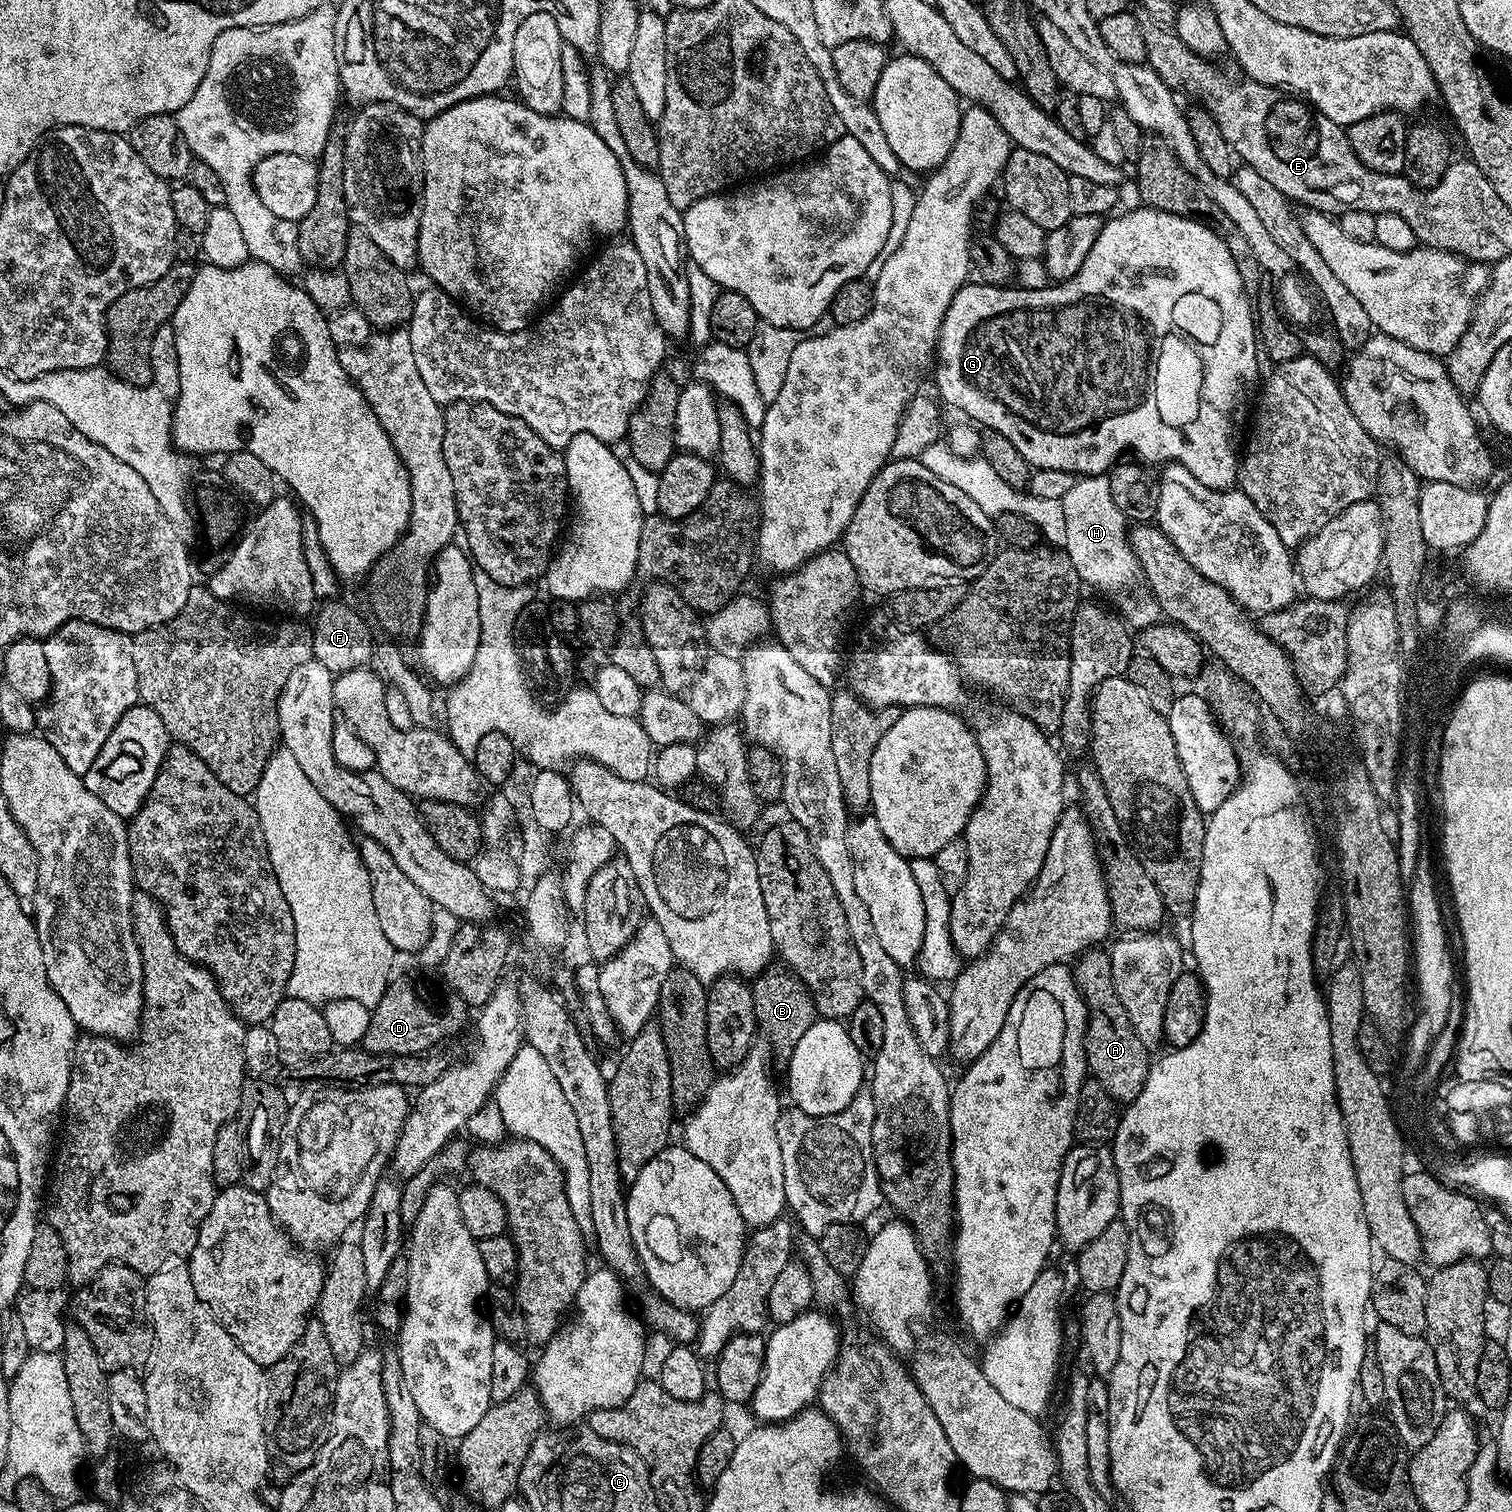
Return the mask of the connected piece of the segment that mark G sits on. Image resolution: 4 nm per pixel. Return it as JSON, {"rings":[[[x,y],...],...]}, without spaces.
{"rings":[[[1143,206],[1133,212],[1127,213],[1124,217],[1109,219],[1107,223],[1101,227],[1098,235],[1096,235],[1094,246],[1090,246],[1090,254],[1086,254],[1086,262],[1082,262],[1078,274],[1074,274],[1069,280],[1049,283],[1048,287],[1044,289],[1024,289],[1019,286],[997,286],[983,282],[969,282],[960,288],[954,298],[954,302],[950,302],[950,310],[946,310],[946,318],[940,327],[940,340],[936,343],[934,376],[936,372],[936,388],[940,391],[938,396],[945,405],[948,403],[952,408],[961,408],[961,410],[969,416],[965,416],[969,421],[975,422],[977,425],[985,424],[983,427],[987,429],[987,431],[997,432],[1006,438],[1010,438],[1010,442],[1014,442],[1014,447],[1018,449],[1018,454],[1022,454],[1022,458],[1026,458],[1026,462],[1032,465],[1033,469],[1049,468],[1050,470],[1066,470],[1073,474],[1079,474],[1081,477],[1099,476],[1107,473],[1109,469],[1124,456],[1122,454],[1127,448],[1133,448],[1133,450],[1141,456],[1136,455],[1141,461],[1149,462],[1148,460],[1160,460],[1159,462],[1175,462],[1186,466],[1186,470],[1190,470],[1190,474],[1194,474],[1194,478],[1198,478],[1198,482],[1202,482],[1202,486],[1228,490],[1237,483],[1240,474],[1240,461],[1242,459],[1240,431],[1242,431],[1243,428],[1245,431],[1246,428],[1246,421],[1244,420],[1244,396],[1251,394],[1252,380],[1262,380],[1259,374],[1259,362],[1262,356],[1258,351],[1258,329],[1256,322],[1248,318],[1248,310],[1251,307],[1252,301],[1249,300],[1247,294],[1244,293],[1242,276],[1238,272],[1238,266],[1235,260],[1232,258],[1232,251],[1229,250],[1226,246],[1226,242],[1214,229],[1208,227],[1206,224],[1201,224],[1198,220],[1187,220],[1178,214],[1170,214],[1169,212],[1158,210],[1157,208]]]}

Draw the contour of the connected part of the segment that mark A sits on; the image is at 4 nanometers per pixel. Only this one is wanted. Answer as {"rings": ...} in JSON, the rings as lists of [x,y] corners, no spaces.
{"rings":[[[1088,950],[1079,957],[1080,969],[1075,969],[1076,987],[1084,997],[1088,1011],[1088,1031],[1083,1053],[1088,1059],[1088,1072],[1118,1102],[1130,1102],[1138,1098],[1142,1086],[1148,1077],[1150,1067],[1149,1049],[1134,1034],[1134,1026],[1130,1026],[1130,1018],[1126,1018],[1126,1010],[1122,1010],[1122,1002],[1118,1002],[1118,994],[1112,981],[1112,957],[1107,951]]]}

